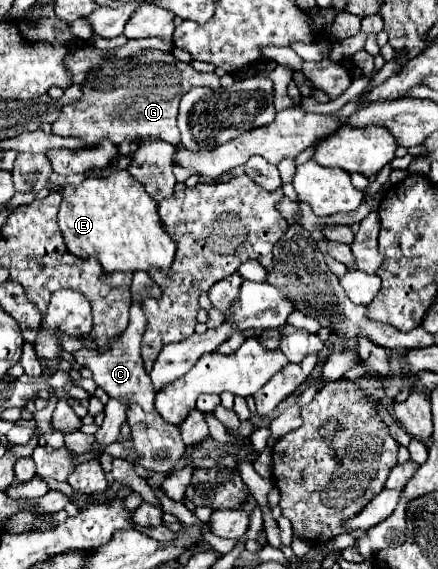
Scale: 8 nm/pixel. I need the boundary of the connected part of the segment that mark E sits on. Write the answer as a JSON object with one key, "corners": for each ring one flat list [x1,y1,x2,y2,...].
{"corners":[[128,170,110,172,104,178,86,178,82,184,66,184,62,190,62,204,58,212,58,226,62,230,64,242,68,250,80,258,96,258,106,274,112,272,148,272,152,266,162,268,164,272,170,268,174,260,176,242,164,232,158,218,158,204,146,194,144,186]]}

